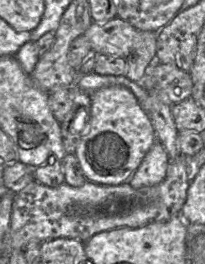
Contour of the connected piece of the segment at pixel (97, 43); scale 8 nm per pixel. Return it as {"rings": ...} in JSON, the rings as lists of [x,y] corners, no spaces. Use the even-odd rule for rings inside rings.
{"rings":[[[117,16],[104,24],[92,22],[83,36],[93,52],[119,58],[126,58],[138,42],[138,30]]]}

